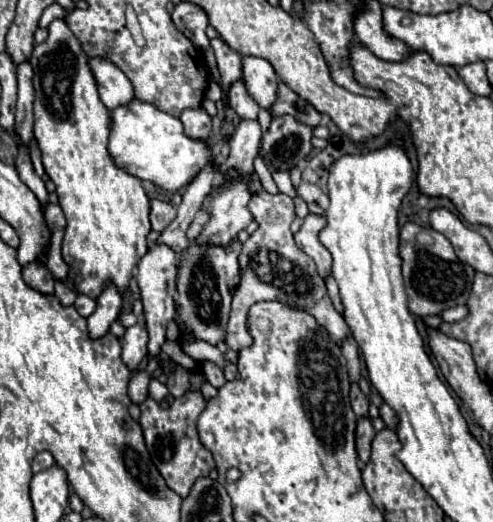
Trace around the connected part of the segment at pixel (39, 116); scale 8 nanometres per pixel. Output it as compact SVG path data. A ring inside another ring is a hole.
M55 19L49 25L49 37L45 43L35 45L31 53L31 65L35 71L35 137L43 153L43 167L57 187L59 207L67 219L63 237L63 261L69 265L69 281L77 293L83 293L91 299L97 299L109 283L115 285L121 295L125 295L133 281L135 265L149 249L149 199L141 187L141 181L119 169L109 157L109 111L99 99L97 83L89 69L87 55L83 53L79 41L73 37L65 21Z

